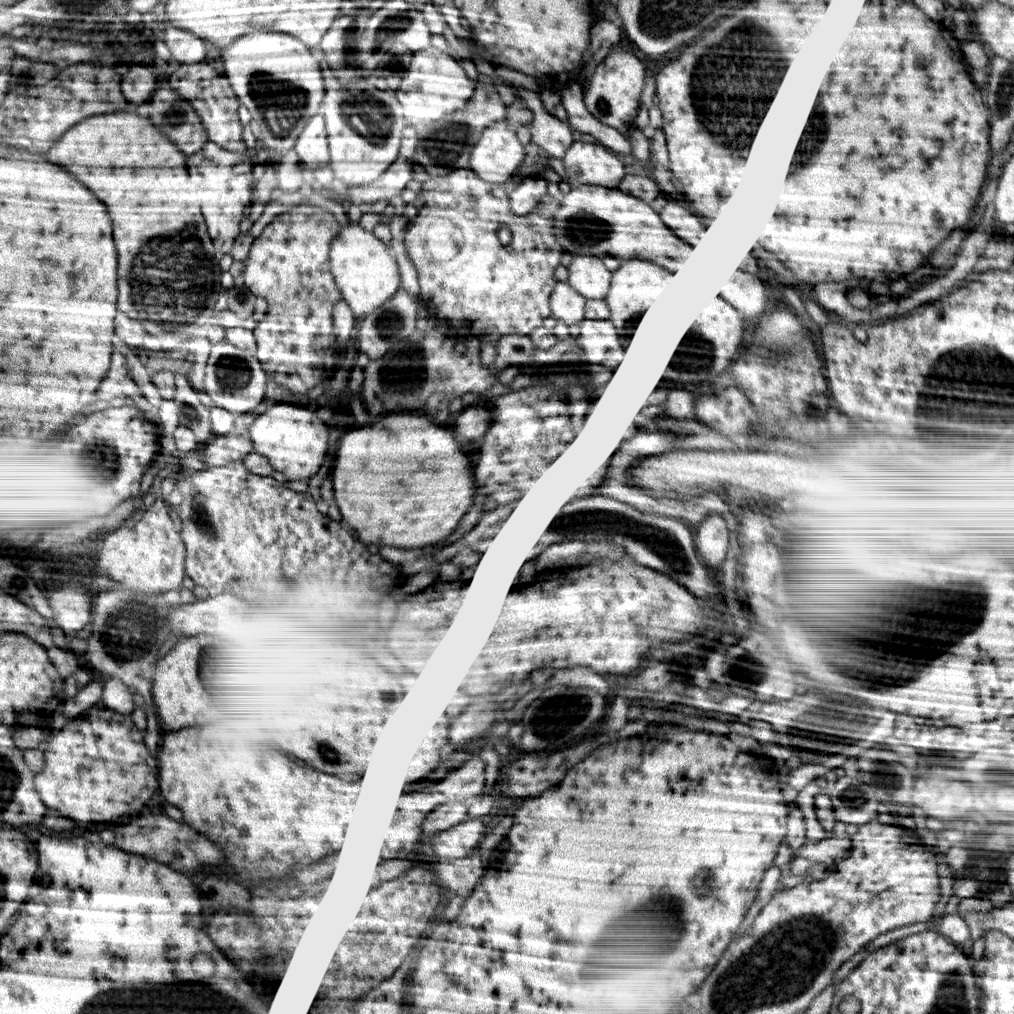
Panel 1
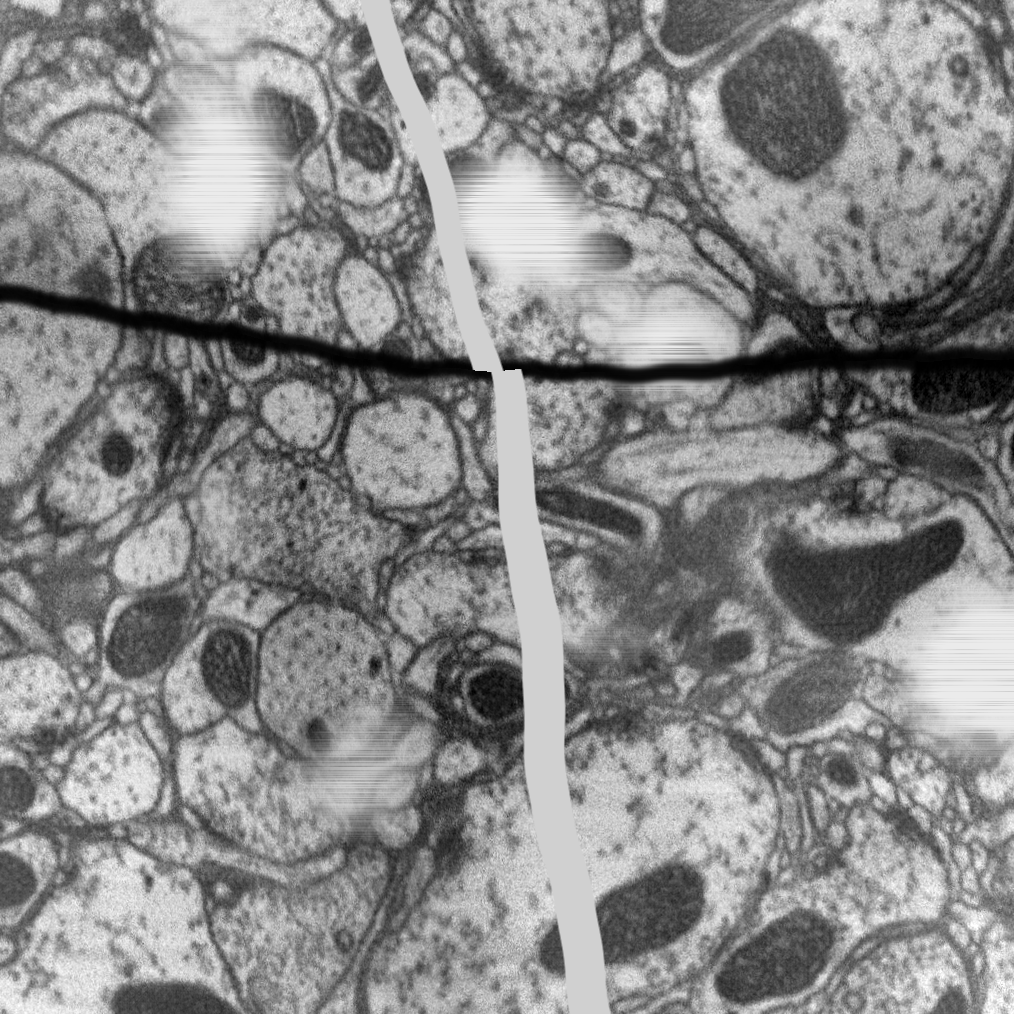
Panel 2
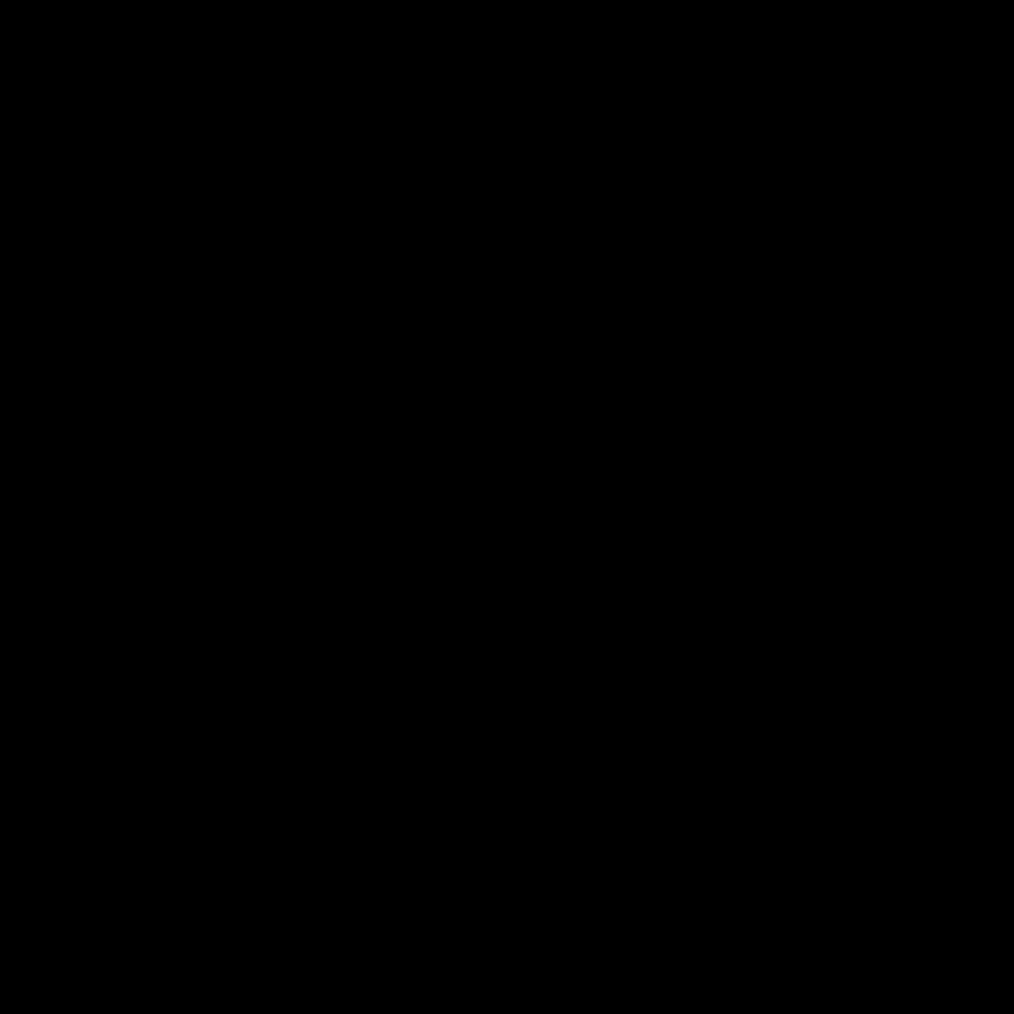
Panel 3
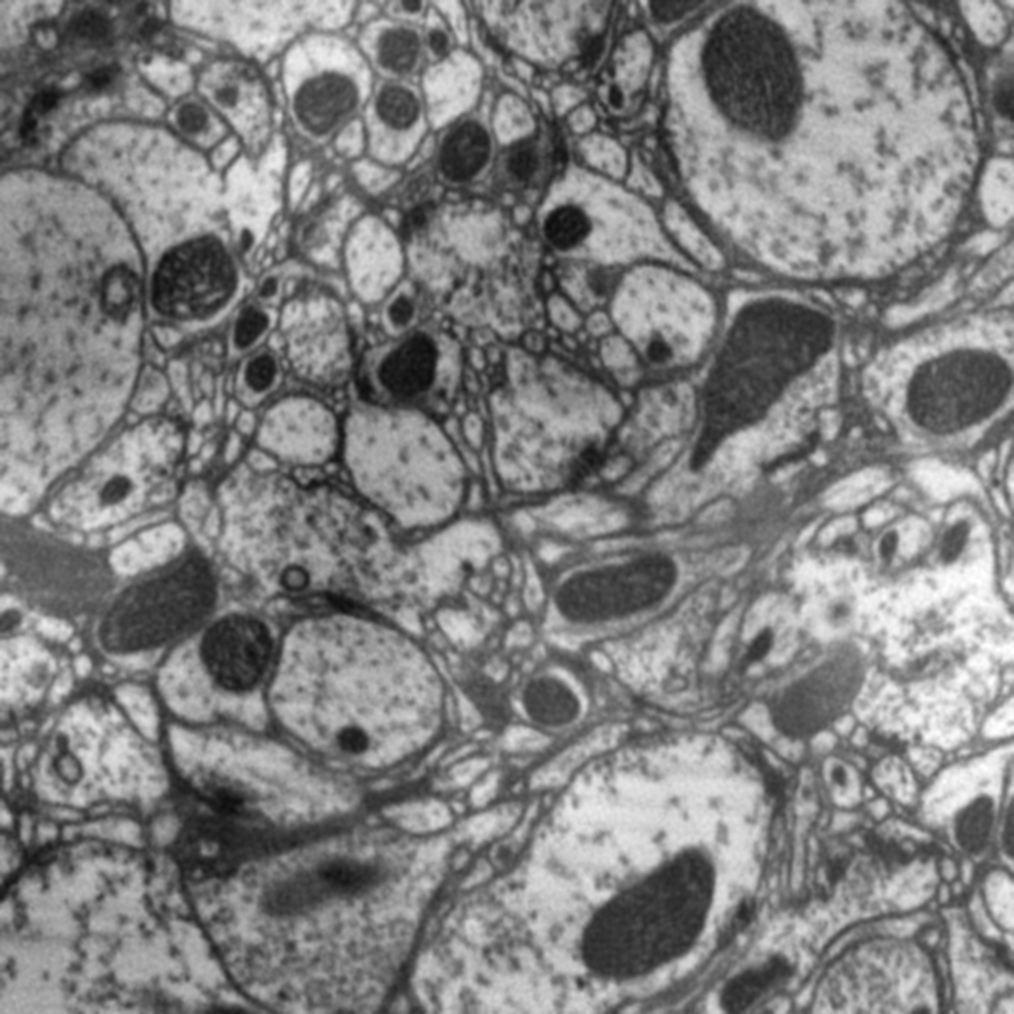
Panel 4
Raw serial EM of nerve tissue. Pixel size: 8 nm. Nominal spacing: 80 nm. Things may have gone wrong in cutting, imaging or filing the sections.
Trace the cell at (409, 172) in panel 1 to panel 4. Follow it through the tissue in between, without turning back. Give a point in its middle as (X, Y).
(376, 179)

